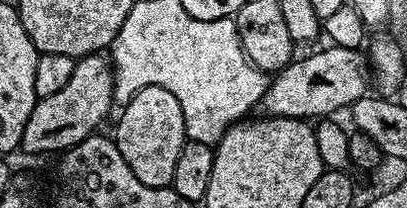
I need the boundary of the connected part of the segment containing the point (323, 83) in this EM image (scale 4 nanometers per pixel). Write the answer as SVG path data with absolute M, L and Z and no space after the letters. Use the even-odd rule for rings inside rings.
M325 45L322 51L306 59L294 58L282 71L276 72L261 98L260 106L265 107L266 116L278 119L313 121L318 117L333 117L337 115L336 111L344 107L346 110L355 100L363 98L368 88L365 86L370 86L370 83L367 59L360 50Z

